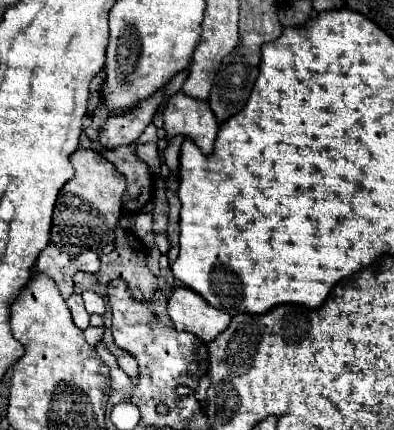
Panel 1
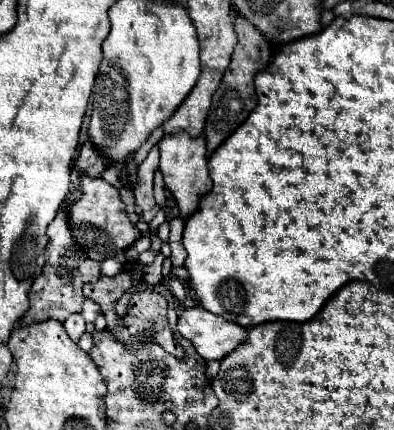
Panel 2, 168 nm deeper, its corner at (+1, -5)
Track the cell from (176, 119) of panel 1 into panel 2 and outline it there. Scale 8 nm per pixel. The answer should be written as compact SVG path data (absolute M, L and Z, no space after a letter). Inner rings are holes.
M179 132L177 136L165 136L159 142L159 152L161 152L161 164L159 170L163 174L165 188L175 196L177 208L179 208L179 218L187 222L199 208L201 198L211 190L211 178L207 170L207 148L203 136L191 138L187 132Z

